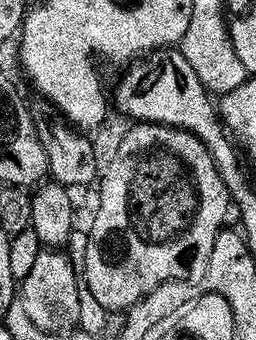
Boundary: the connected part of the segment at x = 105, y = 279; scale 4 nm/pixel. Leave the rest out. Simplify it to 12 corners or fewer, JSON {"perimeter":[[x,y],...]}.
{"perimeter":[[136,123],[82,278],[109,313],[204,276],[230,213],[193,133]]}

